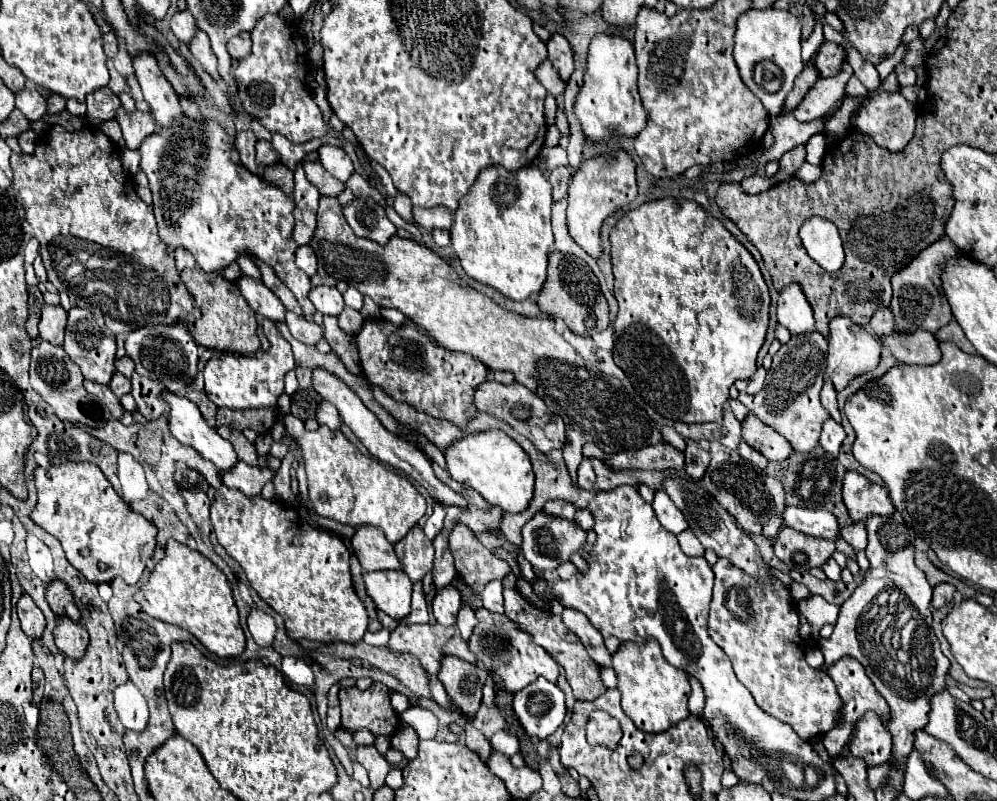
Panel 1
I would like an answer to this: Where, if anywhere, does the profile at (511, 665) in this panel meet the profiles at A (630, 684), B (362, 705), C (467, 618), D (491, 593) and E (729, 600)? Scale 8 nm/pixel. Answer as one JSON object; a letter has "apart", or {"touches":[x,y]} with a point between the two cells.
{"A":"apart","B":"apart","C":{"touches":[474,625]},"D":{"touches":[492,611]},"E":"apart"}

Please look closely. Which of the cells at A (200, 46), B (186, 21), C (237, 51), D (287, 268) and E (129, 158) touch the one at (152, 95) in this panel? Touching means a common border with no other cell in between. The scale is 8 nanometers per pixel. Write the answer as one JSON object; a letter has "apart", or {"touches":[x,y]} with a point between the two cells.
{"A":"apart","B":"apart","C":"apart","D":{"touches":[171,124]},"E":"apart"}

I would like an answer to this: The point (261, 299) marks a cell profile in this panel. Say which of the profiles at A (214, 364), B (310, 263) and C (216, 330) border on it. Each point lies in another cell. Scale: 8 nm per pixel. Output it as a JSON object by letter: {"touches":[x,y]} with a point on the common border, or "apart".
{"A":{"touches":[268,318]},"B":"apart","C":{"touches":[246,301]}}

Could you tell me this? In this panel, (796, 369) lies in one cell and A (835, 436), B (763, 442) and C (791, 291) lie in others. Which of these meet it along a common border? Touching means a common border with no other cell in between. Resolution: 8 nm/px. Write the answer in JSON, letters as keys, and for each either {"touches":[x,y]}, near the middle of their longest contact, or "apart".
{"A":{"touches":[820,430]},"B":{"touches":[773,429]},"C":{"touches":[803,332]}}

